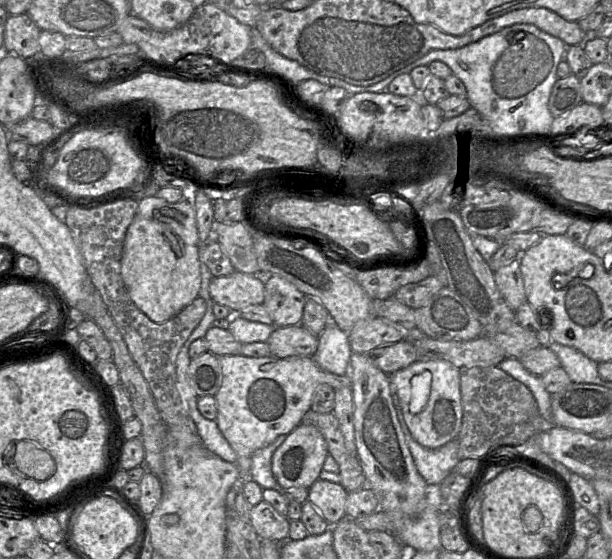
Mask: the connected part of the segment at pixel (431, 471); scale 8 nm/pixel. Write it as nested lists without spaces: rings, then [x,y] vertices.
[[[407,424],[406,427],[408,433],[405,440],[417,471],[428,485],[439,485],[460,461],[458,440],[455,438],[439,448],[430,449],[420,445],[413,438]]]

